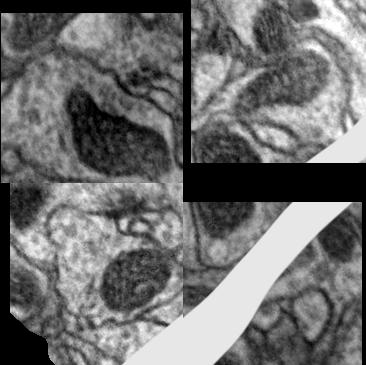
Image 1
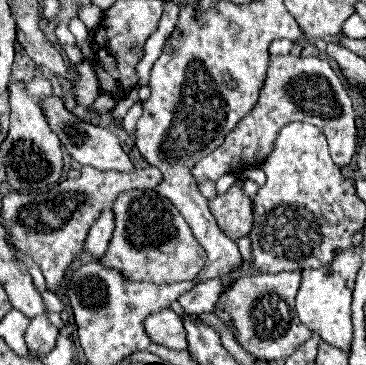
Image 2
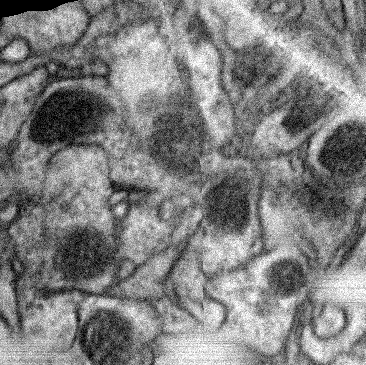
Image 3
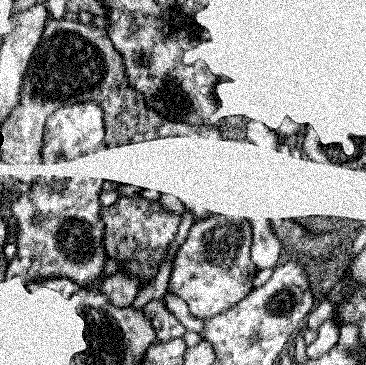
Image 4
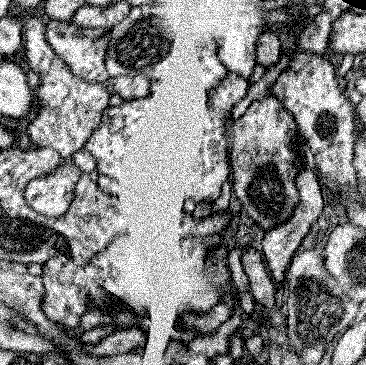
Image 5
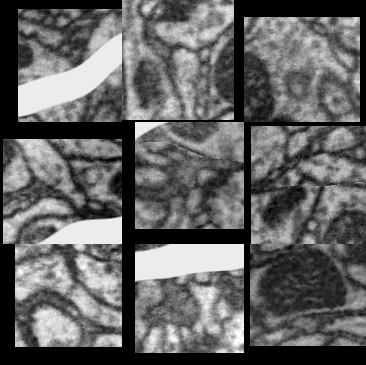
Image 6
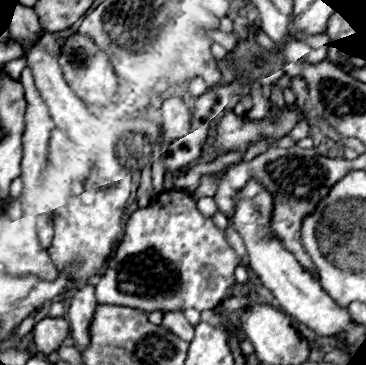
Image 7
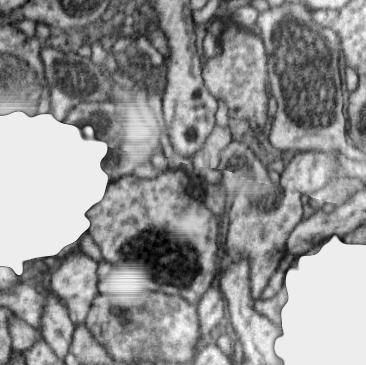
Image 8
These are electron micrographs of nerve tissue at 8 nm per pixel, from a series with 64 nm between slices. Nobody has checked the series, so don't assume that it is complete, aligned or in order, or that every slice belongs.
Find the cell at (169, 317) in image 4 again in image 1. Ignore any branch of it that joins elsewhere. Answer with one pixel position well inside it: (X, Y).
(265, 319)

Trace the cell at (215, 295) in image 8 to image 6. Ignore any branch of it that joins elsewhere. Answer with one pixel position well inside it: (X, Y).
(336, 168)

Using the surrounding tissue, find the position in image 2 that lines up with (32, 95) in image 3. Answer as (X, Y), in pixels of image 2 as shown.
(341, 73)

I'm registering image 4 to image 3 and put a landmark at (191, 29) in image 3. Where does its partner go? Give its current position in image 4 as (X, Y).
(188, 25)

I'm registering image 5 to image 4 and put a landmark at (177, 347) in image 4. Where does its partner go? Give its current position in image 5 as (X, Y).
(245, 68)

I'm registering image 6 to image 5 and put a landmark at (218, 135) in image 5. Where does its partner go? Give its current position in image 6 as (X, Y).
(272, 209)

